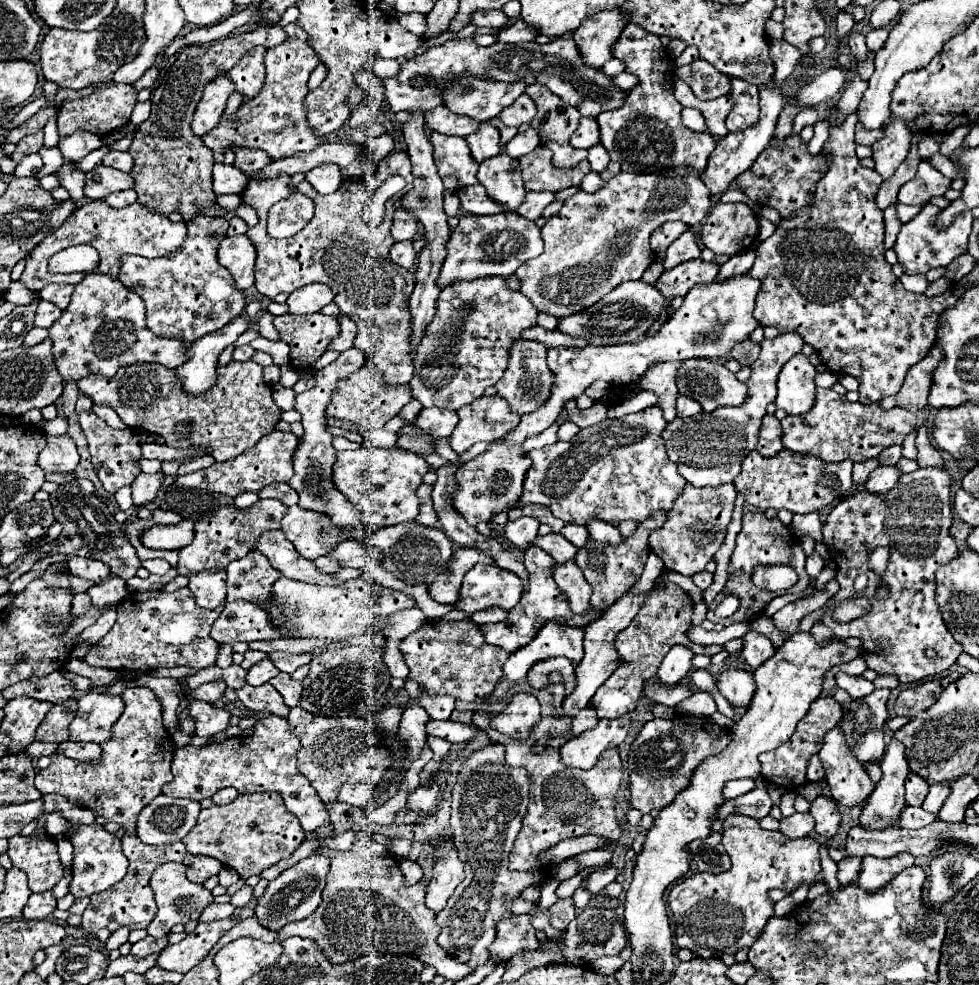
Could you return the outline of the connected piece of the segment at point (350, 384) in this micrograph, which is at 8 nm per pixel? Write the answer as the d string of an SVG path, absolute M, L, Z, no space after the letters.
M363 366L357 372L353 372L349 378L339 382L339 386L331 396L327 416L345 420L347 424L353 424L353 426L361 426L363 430L373 430L373 428L383 428L385 422L389 422L409 400L411 400L409 386L389 388L383 384L381 374L373 370L373 366Z

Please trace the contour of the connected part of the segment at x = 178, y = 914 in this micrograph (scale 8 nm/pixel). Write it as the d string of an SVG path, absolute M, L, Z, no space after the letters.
M173 862L171 864L163 864L161 868L157 868L153 872L151 888L155 892L157 914L151 920L151 924L147 926L147 932L153 938L161 938L161 936L169 934L175 924L187 924L189 920L197 920L201 916L203 908L213 902L213 894L207 888L203 888L203 884L195 884L195 882L187 880L185 868L181 864L173 864Z

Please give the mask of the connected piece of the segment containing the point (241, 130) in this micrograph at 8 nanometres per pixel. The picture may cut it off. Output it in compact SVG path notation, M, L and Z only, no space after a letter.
M287 24L283 28L287 32L287 40L275 48L267 50L265 66L267 78L265 86L249 104L243 104L237 112L237 118L223 116L221 122L203 136L205 146L215 152L225 152L229 146L247 146L247 148L261 148L273 160L293 156L295 152L311 150L323 144L323 136L317 136L313 128L307 124L307 80L311 72L317 68L319 58L307 44L307 34L297 24Z

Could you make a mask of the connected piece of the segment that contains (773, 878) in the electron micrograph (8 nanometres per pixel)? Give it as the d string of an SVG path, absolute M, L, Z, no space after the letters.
M731 814L723 820L723 842L731 856L731 870L723 874L697 872L679 880L669 892L669 908L675 920L675 942L703 958L735 954L751 946L773 916L773 900L767 892L779 888L793 892L801 884L815 884L821 874L821 844L807 836L789 840L781 832L763 830L755 818Z

